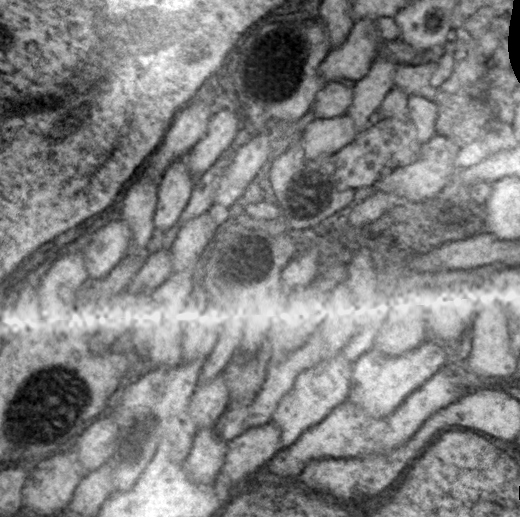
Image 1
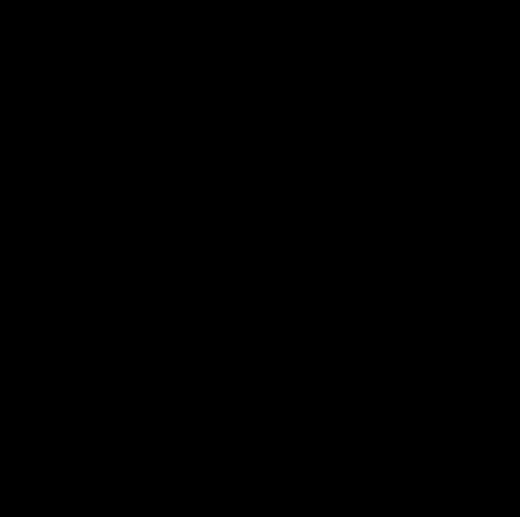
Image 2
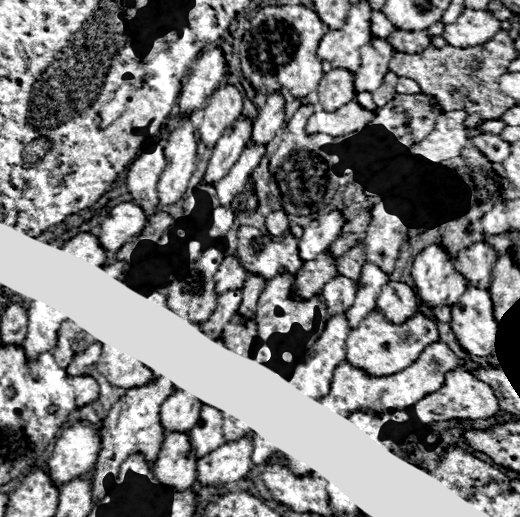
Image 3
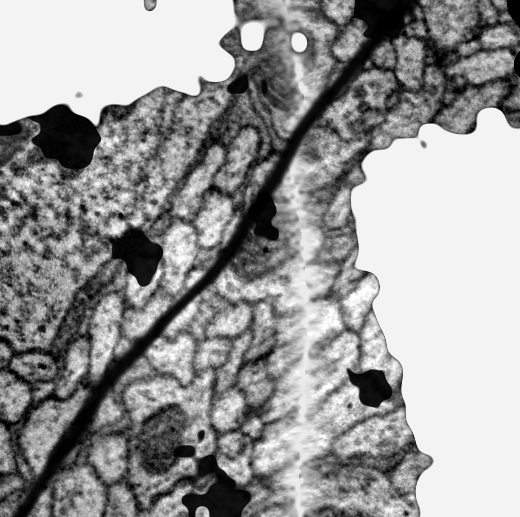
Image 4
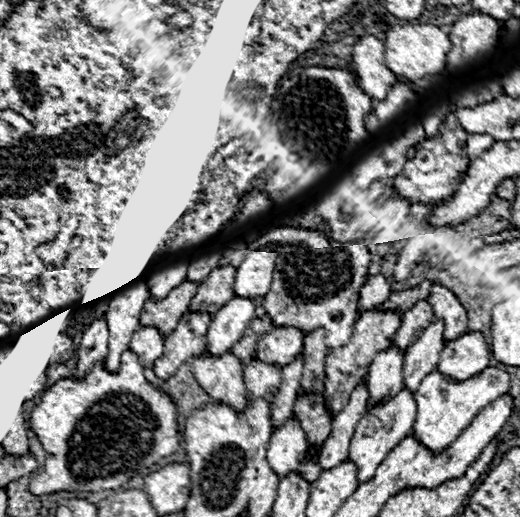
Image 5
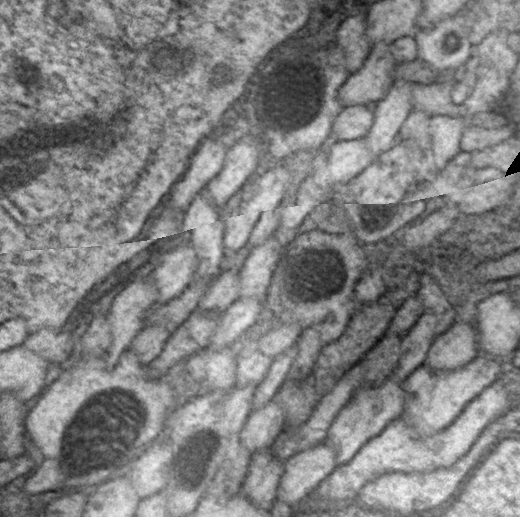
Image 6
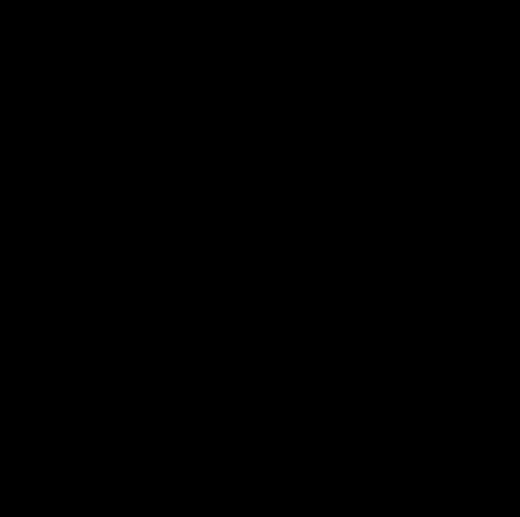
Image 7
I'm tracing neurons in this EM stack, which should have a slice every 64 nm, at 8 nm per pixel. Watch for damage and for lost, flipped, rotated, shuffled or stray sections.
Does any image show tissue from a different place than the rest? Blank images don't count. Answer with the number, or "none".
none

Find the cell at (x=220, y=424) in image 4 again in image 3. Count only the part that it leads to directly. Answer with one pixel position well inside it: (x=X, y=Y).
(x=179, y=414)

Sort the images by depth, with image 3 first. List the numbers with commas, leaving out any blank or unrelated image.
3, 1, 6, 5, 4

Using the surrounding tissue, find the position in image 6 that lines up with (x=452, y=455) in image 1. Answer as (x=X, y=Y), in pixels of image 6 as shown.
(x=513, y=462)

